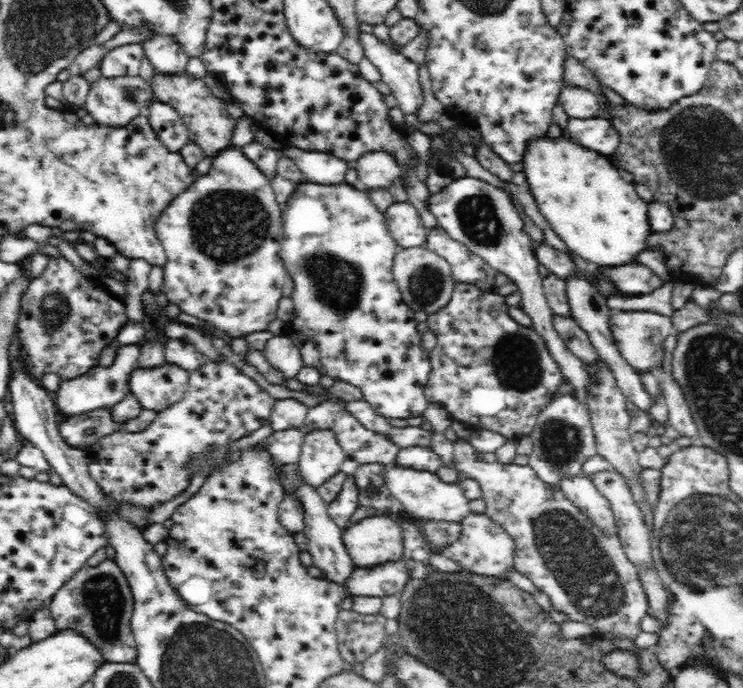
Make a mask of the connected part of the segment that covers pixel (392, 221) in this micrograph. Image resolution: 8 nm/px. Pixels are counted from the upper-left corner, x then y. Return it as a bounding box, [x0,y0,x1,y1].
[384,200,430,247]

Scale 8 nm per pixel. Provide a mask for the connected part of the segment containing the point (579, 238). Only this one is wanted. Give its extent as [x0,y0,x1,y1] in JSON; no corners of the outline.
[520,131,651,265]

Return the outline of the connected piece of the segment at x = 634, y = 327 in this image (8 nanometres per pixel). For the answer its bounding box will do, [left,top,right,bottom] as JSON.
[610,311,676,374]

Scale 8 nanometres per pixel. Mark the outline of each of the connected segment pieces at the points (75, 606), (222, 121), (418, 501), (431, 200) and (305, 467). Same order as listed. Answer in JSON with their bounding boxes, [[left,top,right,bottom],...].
[[48,560,137,663],[149,68,236,157],[380,462,470,521],[424,176,589,392],[297,427,347,486]]

